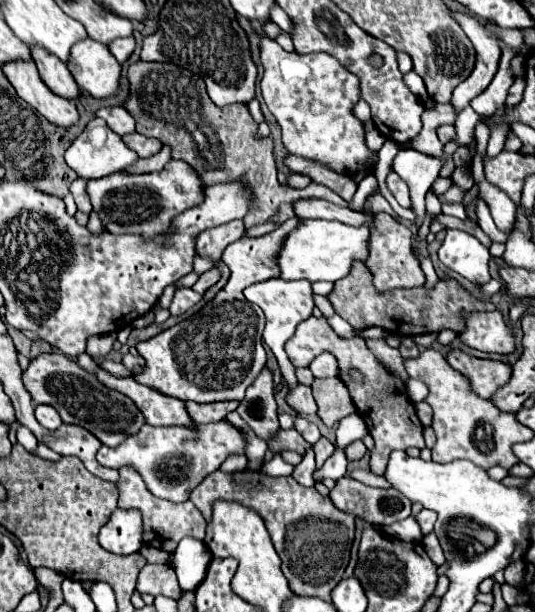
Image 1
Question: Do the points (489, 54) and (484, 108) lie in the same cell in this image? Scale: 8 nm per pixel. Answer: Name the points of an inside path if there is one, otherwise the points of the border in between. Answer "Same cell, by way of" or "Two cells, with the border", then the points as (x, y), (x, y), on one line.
Two cells, with the border (469, 106), (470, 101), (481, 95), (496, 76), (501, 59), (501, 45)

